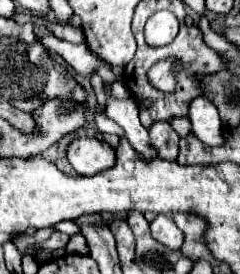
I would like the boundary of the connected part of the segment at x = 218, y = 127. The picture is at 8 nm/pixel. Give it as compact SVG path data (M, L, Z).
M197 97L189 109L189 121L193 125L193 135L197 135L205 145L223 145L223 125L217 107L207 97Z

